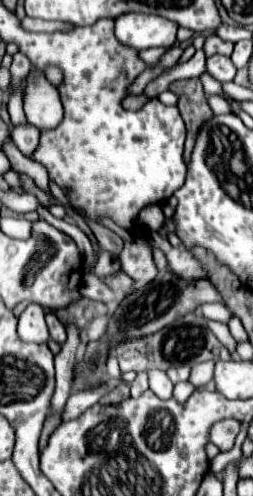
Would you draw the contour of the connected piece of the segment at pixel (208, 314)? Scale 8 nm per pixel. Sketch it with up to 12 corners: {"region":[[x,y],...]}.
{"region":[[202,304],[204,318],[224,324],[232,316],[226,306]]}

